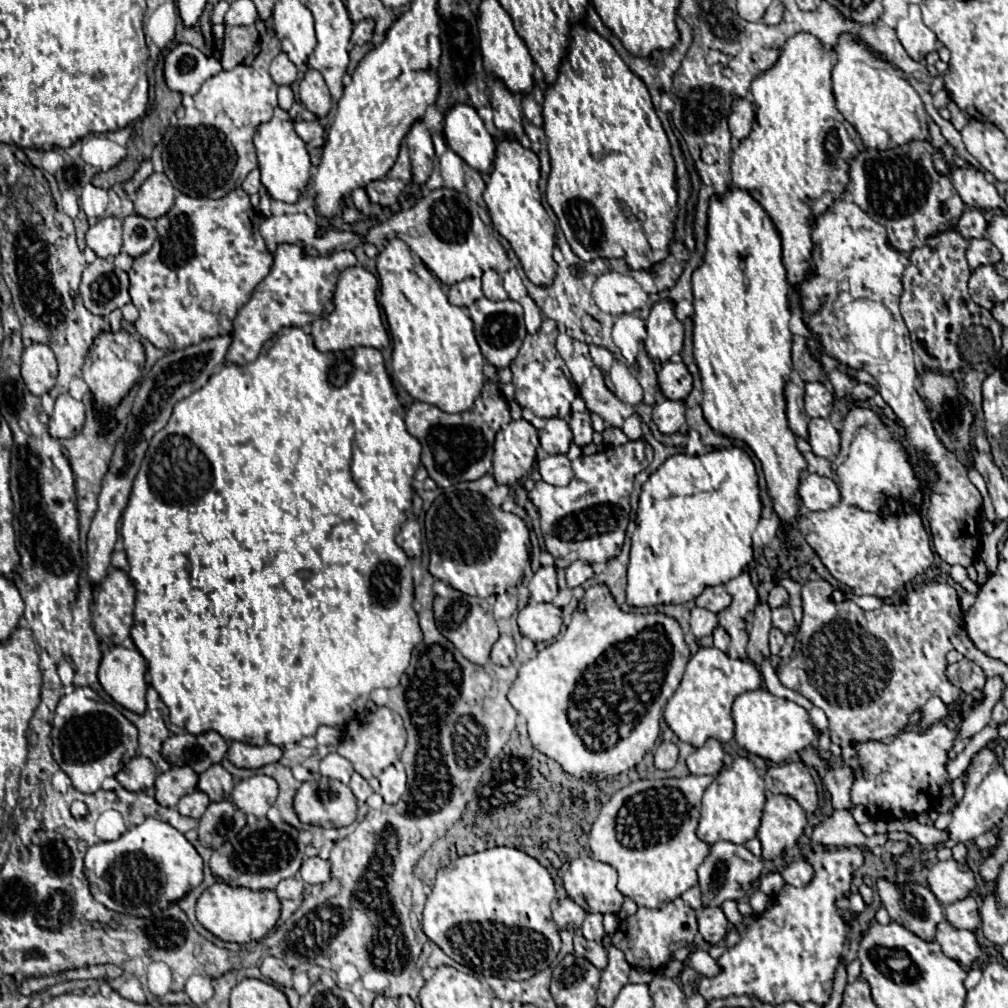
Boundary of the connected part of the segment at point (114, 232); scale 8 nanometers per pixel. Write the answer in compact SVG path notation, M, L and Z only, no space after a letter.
M108 216L92 224L86 232L86 244L100 258L112 258L122 248L122 220Z

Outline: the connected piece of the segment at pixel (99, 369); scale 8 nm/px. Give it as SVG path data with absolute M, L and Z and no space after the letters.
M124 328L118 332L100 332L86 356L84 362L84 382L90 386L96 406L106 408L106 406L116 406L128 390L136 384L144 368L144 346L140 340L130 336Z

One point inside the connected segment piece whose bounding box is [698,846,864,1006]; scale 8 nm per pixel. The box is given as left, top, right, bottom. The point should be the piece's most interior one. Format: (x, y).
(790, 951)

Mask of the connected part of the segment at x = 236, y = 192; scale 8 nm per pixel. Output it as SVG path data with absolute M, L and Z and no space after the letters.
M234 188L220 200L210 198L190 198L180 194L172 210L156 220L156 240L154 246L142 256L134 258L130 276L130 298L138 308L140 316L134 322L140 336L148 338L156 348L178 350L190 344L198 344L208 336L230 334L232 320L240 310L240 304L252 296L252 288L268 276L272 268L272 254L260 236L260 216L252 208L250 226L250 198L242 188Z

